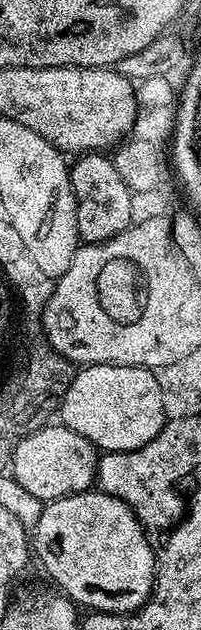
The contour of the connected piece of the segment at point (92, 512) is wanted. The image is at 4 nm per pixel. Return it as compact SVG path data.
M88 491L48 501L33 528L33 534L34 556L35 553L39 556L44 571L76 606L83 608L84 605L87 611L129 613L150 599L155 586L155 552L137 515L121 499L102 491Z

